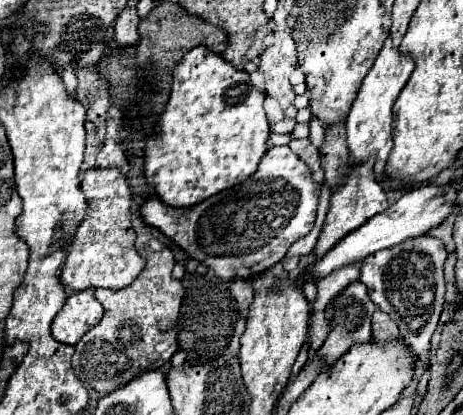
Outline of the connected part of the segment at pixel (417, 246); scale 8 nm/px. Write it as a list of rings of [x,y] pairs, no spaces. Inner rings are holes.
[[[421,235],[407,239],[391,249],[381,249],[363,261],[361,267],[361,283],[367,287],[371,301],[385,311],[399,327],[399,333],[405,341],[413,345],[419,361],[423,361],[424,374],[416,389],[416,398],[422,399],[427,391],[430,379],[429,343],[431,335],[437,329],[439,315],[443,309],[445,297],[445,281],[443,281],[443,263],[447,259],[447,251],[441,239],[431,235]]]

